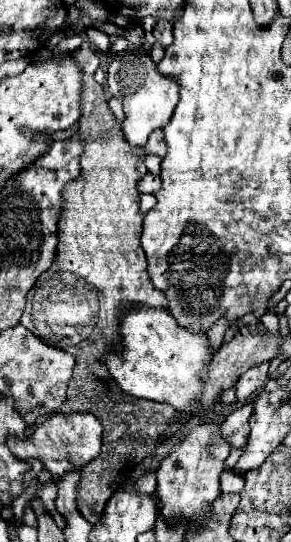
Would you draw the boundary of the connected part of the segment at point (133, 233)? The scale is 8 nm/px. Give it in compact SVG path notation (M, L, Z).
M86 43L81 44L72 55L74 55L74 59L78 59L78 65L82 67L82 73L84 73L82 75L82 81L84 81L82 95L80 95L82 117L78 121L78 135L84 141L84 151L80 155L80 175L78 175L78 179L70 181L62 191L64 205L62 205L62 211L58 217L58 227L60 227L58 229L58 251L56 251L56 259L50 267L52 273L50 271L42 273L38 277L36 285L30 289L20 325L24 325L30 333L34 333L44 343L58 347L58 349L74 355L74 359L76 359L74 375L72 375L72 379L68 383L68 391L66 391L66 403L62 403L62 407L58 407L58 411L54 411L54 413L92 413L104 425L102 453L80 471L82 479L80 479L78 497L76 497L78 511L84 515L84 519L90 523L96 523L96 519L104 511L106 501L126 479L126 475L122 475L122 473L132 473L138 463L142 463L146 457L150 457L156 451L156 445L168 433L176 411L174 411L174 407L170 407L166 403L152 403L152 401L136 399L132 395L122 393L122 389L116 385L116 381L112 379L108 369L102 363L98 363L100 361L98 355L104 355L108 345L110 343L116 345L120 339L118 337L118 319L124 313L122 307L126 307L126 303L142 303L142 305L166 309L166 295L162 295L162 291L154 289L152 281L148 279L146 255L140 247L144 217L140 215L138 201L134 201L134 199L140 199L136 183L148 171L144 165L144 157L136 155L132 151L132 147L126 143L114 113L106 105L102 85L98 85L94 81L94 73L100 65L100 55L94 53Z

